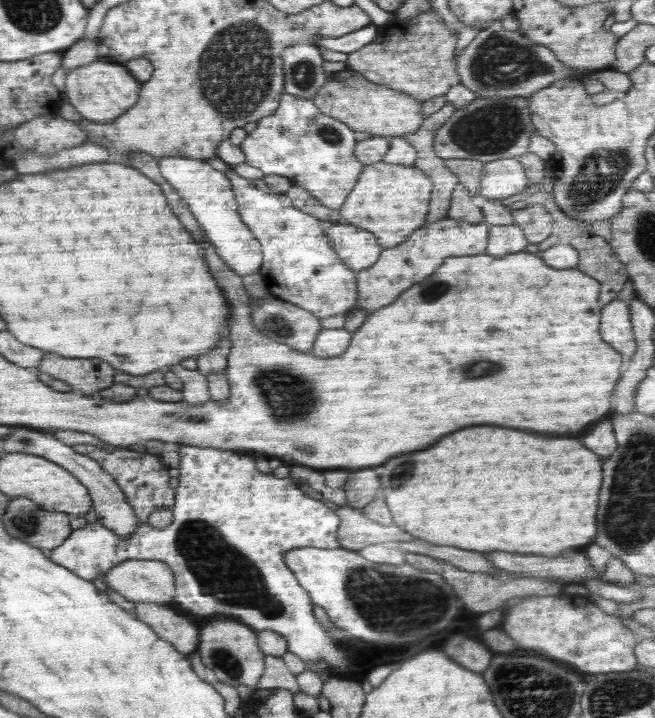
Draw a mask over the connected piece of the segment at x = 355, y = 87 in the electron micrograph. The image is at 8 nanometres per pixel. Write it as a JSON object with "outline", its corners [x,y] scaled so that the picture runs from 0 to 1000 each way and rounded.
{"outline":[[[533,96],[528,102],[513,100],[501,107],[476,141],[489,156],[519,167],[542,184],[562,184],[569,189],[617,189],[638,181],[647,167],[641,139],[585,117],[571,117],[548,100]]]}

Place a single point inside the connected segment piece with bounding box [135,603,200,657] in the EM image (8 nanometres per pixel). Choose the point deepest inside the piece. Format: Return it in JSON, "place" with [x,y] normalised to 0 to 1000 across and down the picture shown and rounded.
{"place":[252,866]}

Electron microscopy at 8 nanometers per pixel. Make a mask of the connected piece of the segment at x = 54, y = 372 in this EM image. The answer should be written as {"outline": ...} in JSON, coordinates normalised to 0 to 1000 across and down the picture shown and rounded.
{"outline":[[[69,489],[58,514],[64,521],[107,535],[115,546],[145,552],[153,543],[171,538],[174,515],[159,501],[110,499]]]}

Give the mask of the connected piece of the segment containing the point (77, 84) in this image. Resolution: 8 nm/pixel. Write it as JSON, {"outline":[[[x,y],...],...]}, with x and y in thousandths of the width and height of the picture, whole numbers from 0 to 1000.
{"outline":[[[140,86],[133,92],[113,95],[101,100],[99,127],[96,135],[105,138],[105,143],[116,150],[128,166],[142,170],[159,171],[186,162],[195,150],[202,150],[211,139],[214,120],[189,95],[189,89],[176,86]]]}

